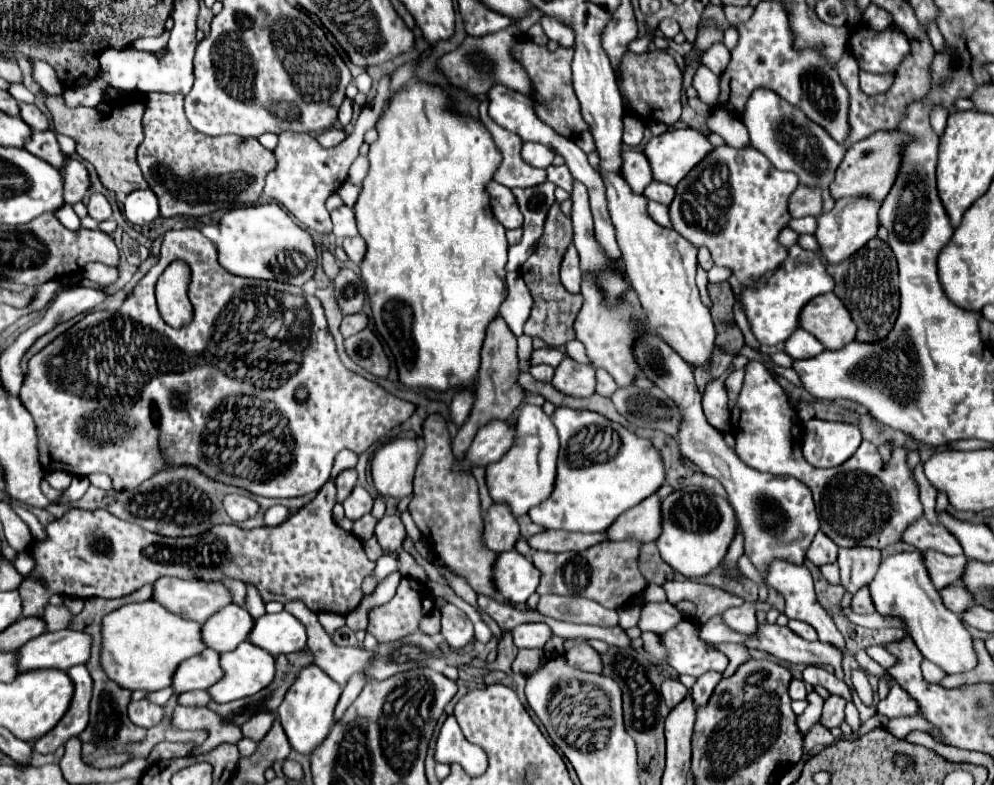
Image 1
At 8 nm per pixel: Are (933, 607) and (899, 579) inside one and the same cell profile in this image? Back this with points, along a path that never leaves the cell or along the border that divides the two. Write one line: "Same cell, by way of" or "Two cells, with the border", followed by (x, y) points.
Same cell, by way of (916, 596)

